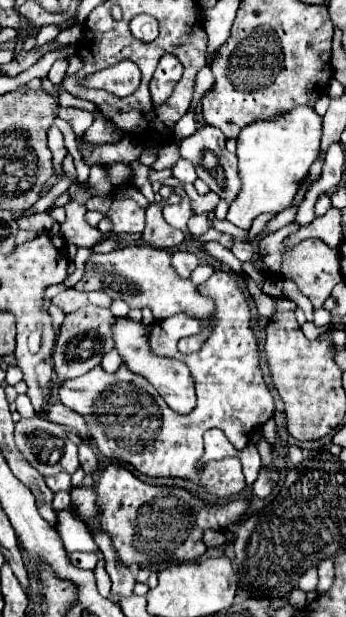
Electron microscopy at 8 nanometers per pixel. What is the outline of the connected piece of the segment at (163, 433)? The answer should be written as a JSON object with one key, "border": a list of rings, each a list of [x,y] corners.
{"border":[[[217,268],[215,274],[199,286],[203,296],[215,302],[215,328],[203,346],[193,354],[181,354],[177,342],[185,336],[201,332],[201,324],[185,314],[175,314],[167,320],[151,326],[149,344],[155,354],[181,360],[189,366],[197,390],[197,406],[191,414],[175,414],[165,400],[155,394],[153,386],[141,376],[127,370],[125,364],[115,374],[107,374],[101,366],[91,372],[67,380],[59,388],[59,398],[65,406],[79,412],[91,430],[91,442],[99,452],[117,464],[129,464],[141,474],[161,478],[185,478],[207,488],[215,498],[233,498],[247,484],[241,472],[239,458],[211,460],[197,472],[193,466],[203,456],[203,434],[209,428],[221,428],[235,450],[243,450],[249,444],[253,432],[257,432],[275,412],[275,402],[265,386],[259,368],[257,336],[251,328],[249,302],[239,288],[235,276]]]}

